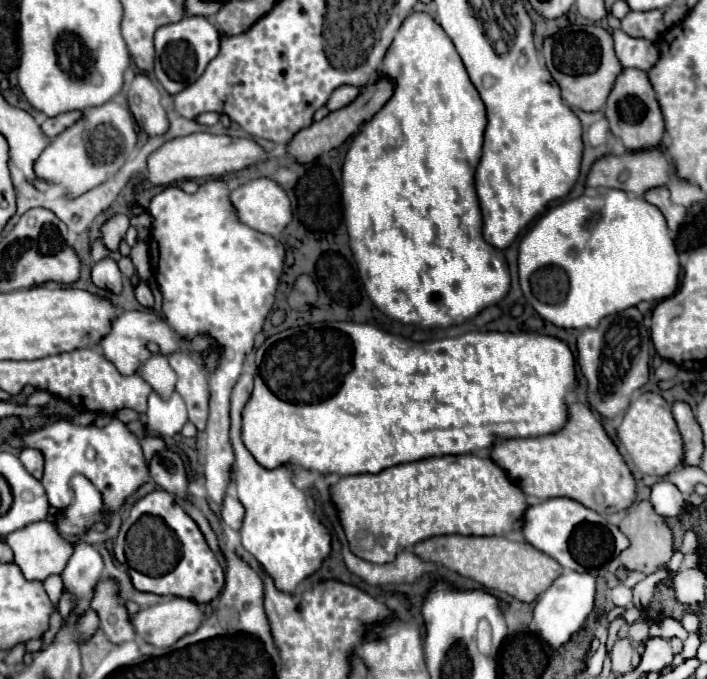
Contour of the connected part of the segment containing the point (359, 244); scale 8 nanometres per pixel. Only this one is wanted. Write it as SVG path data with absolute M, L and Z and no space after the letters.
M412 13L406 17L404 25L400 27L398 35L394 37L382 67L382 73L388 73L396 81L396 89L392 99L372 117L372 121L364 123L360 133L354 137L344 165L342 165L341 198L344 211L344 220L347 227L350 249L358 266L360 279L364 283L364 289L372 303L390 319L396 319L406 325L418 325L418 327L450 327L464 323L472 317L476 317L482 309L502 301L506 293L510 291L510 273L504 259L504 253L492 245L488 245L482 239L482 213L480 203L476 197L474 187L474 173L480 161L480 149L482 149L482 135L486 129L486 109L480 99L480 93L476 93L476 87L472 81L468 81L468 73L464 69L464 63L460 61L460 55L456 53L452 39L436 25L436 21L428 13Z

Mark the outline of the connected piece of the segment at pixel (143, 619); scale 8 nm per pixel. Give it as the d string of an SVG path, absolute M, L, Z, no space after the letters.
M174 597L166 603L158 603L140 609L132 623L136 633L154 647L170 647L184 635L194 633L204 619L202 605L192 599Z

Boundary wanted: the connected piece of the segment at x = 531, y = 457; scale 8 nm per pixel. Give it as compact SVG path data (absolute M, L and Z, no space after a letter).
M582 403L570 405L568 421L560 431L542 437L500 441L492 447L490 457L524 489L528 497L538 497L542 501L568 497L596 513L608 515L626 511L636 503L638 483L624 461L624 455L608 437L600 419Z

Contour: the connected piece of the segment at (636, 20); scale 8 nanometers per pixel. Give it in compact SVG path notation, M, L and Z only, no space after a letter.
M630 11L622 19L622 31L630 37L644 37L656 41L662 33L662 11Z

